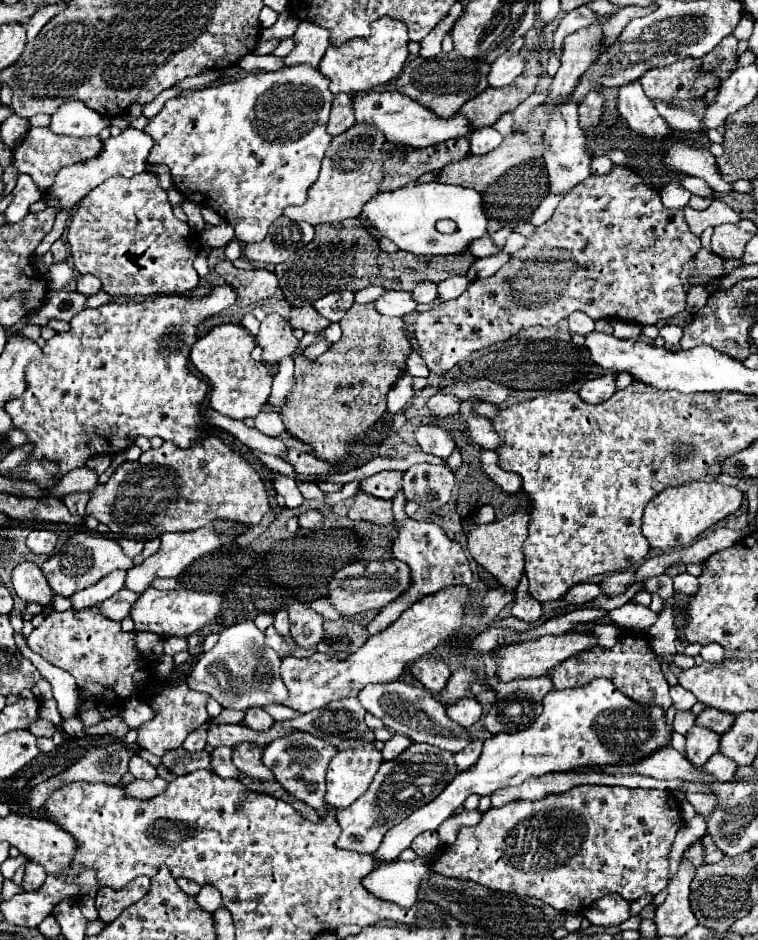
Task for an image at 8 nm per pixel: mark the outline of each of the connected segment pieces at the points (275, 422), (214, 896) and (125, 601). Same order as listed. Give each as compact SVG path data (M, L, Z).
M260 411L260 413L256 415L256 427L258 427L264 435L268 435L268 437L282 437L282 435L286 435L286 429L284 429L284 425L282 425L280 413L276 413L276 411L270 411L270 413Z
M204 885L198 893L198 905L202 905L204 911L214 913L220 907L220 893L216 887L212 885Z
M122 589L114 597L110 597L110 599L104 601L100 605L100 611L108 619L112 619L112 621L122 621L124 617L128 617L128 613L130 613L130 609L132 609L132 605L136 603L138 597L140 595L134 593L134 591L130 591L130 589Z

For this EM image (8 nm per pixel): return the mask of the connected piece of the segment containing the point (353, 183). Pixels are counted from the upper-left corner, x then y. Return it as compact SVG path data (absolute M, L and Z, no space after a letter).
M356 123L342 135L334 137L330 147L326 149L322 171L318 181L310 187L308 199L300 207L290 207L284 211L288 219L306 221L310 225L320 223L340 223L350 217L358 217L362 207L380 193L382 181L382 145L386 137L380 129L368 123Z

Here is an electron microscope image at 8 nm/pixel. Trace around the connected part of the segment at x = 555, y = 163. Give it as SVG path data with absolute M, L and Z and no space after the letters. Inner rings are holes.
M566 105L566 107L558 109L558 113L550 113L546 145L548 145L548 149L542 157L544 157L548 177L550 177L550 193L564 195L564 193L572 191L578 183L582 183L586 177L592 175L592 171L590 171L592 157L586 153L586 135L578 127L578 107L576 105Z

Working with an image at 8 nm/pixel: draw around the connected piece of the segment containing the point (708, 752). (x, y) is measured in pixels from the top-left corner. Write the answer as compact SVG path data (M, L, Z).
M692 727L686 733L686 759L690 759L694 765L702 767L720 747L720 735L704 729L704 727Z

